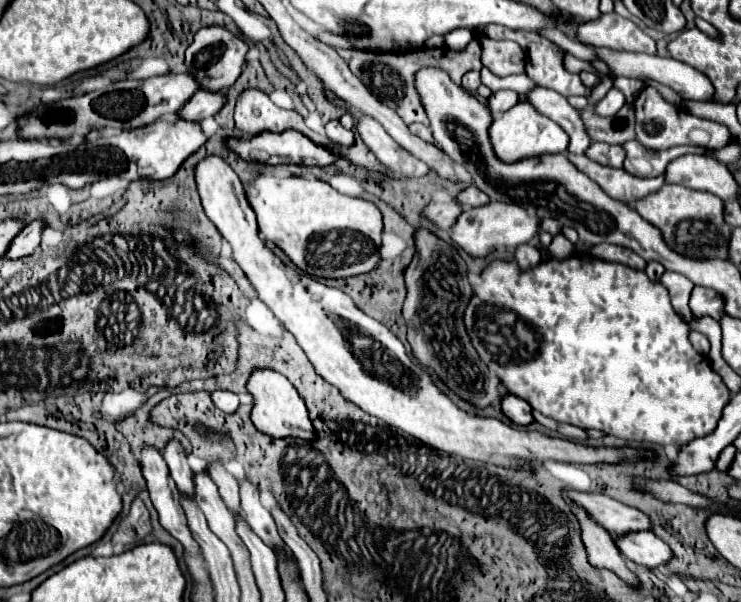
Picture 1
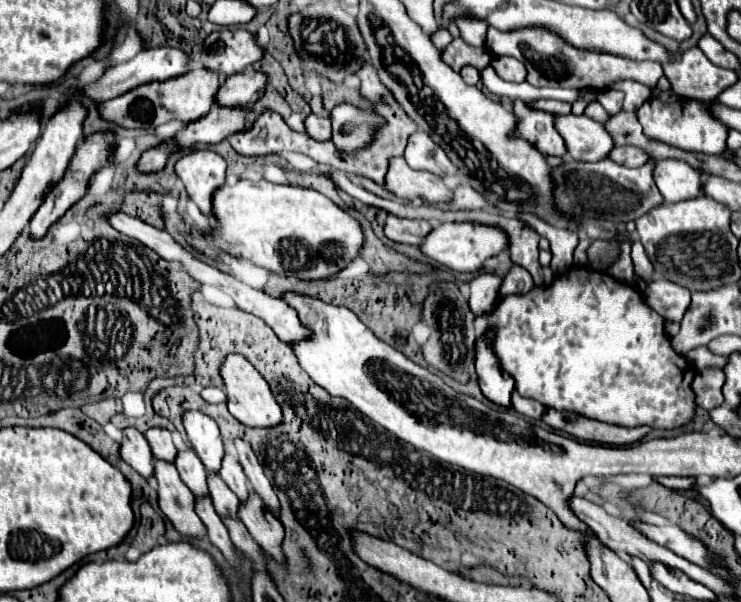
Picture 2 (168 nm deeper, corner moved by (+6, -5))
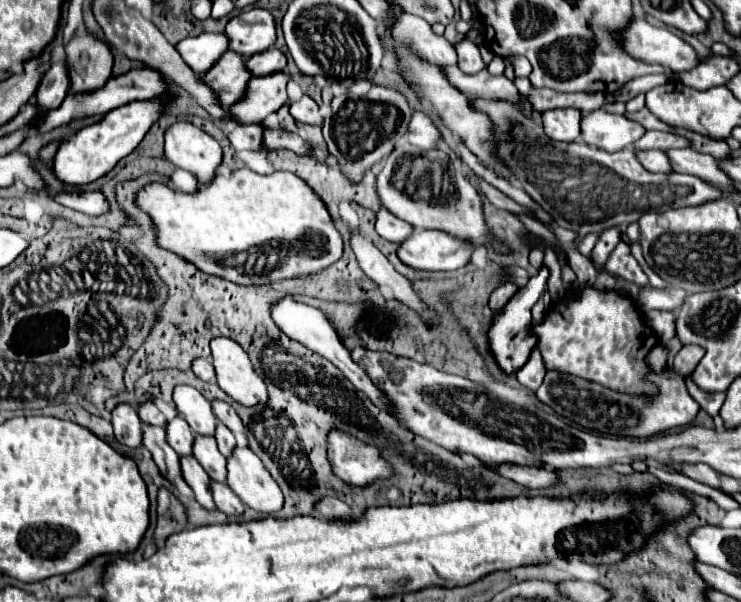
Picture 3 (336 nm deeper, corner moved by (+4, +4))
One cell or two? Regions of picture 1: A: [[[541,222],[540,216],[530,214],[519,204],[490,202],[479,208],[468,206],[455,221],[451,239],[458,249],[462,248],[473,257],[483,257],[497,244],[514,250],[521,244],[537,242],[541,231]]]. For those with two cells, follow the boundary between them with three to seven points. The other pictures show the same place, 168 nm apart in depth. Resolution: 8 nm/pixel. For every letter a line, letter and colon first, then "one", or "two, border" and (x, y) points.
A: one

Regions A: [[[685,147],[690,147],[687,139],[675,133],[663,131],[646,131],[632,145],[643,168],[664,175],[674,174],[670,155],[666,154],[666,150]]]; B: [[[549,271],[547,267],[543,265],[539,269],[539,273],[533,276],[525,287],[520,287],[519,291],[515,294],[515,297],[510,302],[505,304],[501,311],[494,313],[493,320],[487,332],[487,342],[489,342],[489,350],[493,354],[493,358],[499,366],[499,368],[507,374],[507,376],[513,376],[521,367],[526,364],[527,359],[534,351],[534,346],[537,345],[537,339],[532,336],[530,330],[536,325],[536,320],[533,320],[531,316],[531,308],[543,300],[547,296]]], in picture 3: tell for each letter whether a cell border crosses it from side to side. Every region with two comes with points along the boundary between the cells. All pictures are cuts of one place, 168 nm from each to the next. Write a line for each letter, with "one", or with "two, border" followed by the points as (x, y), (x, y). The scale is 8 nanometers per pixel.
A: two, border (636, 151), (651, 148), (665, 151)
B: one

